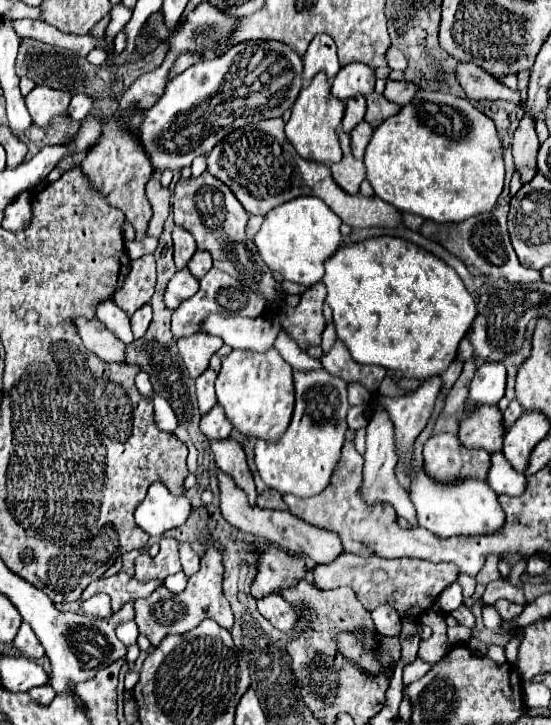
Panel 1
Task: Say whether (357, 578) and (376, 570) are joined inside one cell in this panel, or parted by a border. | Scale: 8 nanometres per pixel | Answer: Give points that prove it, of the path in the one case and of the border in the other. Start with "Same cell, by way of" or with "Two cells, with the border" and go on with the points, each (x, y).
Same cell, by way of (367, 573)

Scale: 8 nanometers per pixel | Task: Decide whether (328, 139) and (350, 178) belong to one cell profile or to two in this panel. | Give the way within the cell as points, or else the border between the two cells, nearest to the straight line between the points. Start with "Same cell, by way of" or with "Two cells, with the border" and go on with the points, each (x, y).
Two cells, with the border (329, 166), (333, 165), (334, 163), (340, 162), (343, 157), (343, 153), (340, 147), (340, 140), (337, 132), (337, 130), (340, 130), (341, 128)

